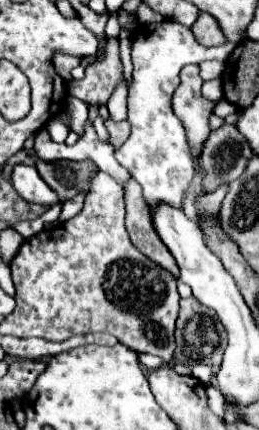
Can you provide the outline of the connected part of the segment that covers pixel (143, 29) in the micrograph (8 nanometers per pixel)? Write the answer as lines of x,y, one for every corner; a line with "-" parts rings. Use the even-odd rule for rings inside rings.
173,20
141,24
133,34
133,80
129,84
127,98
131,132
115,152
115,158
143,186
143,198
149,206
157,208
167,204
183,210
183,198
193,178
193,162
189,158
189,146
185,144
185,128
181,128
181,122
171,108
171,96
179,86
181,68
203,60
225,62
235,46
237,44
233,42
225,42
217,48
205,48
195,40
191,28

